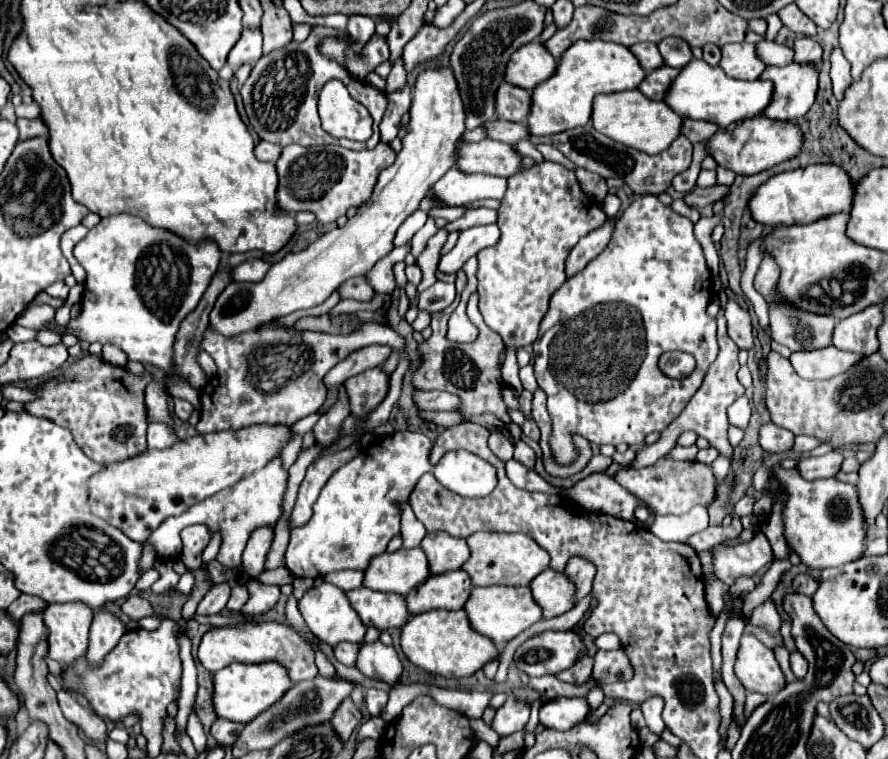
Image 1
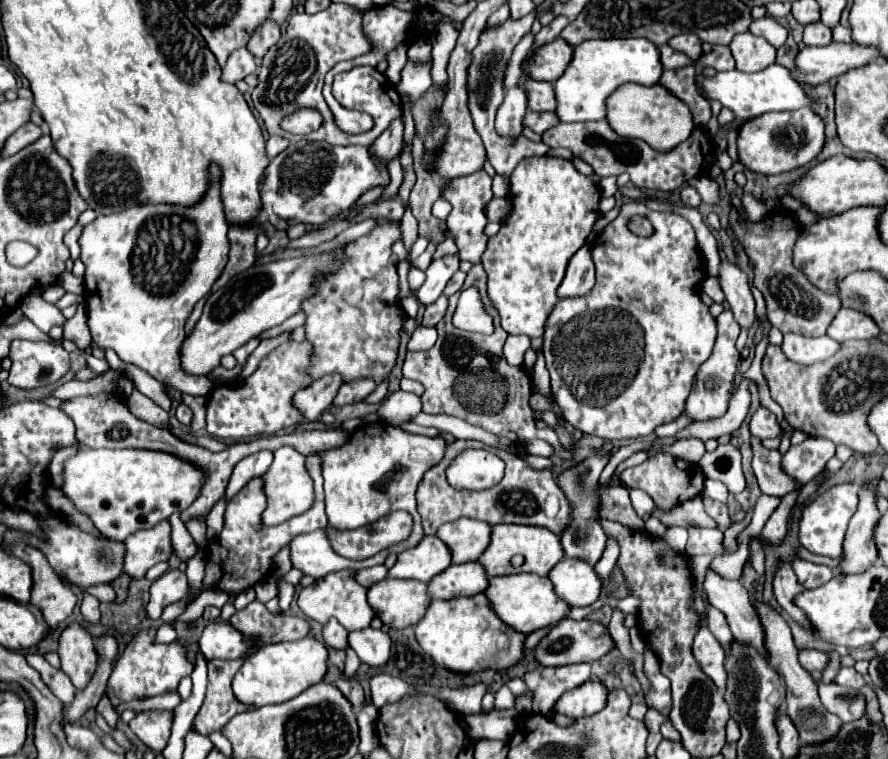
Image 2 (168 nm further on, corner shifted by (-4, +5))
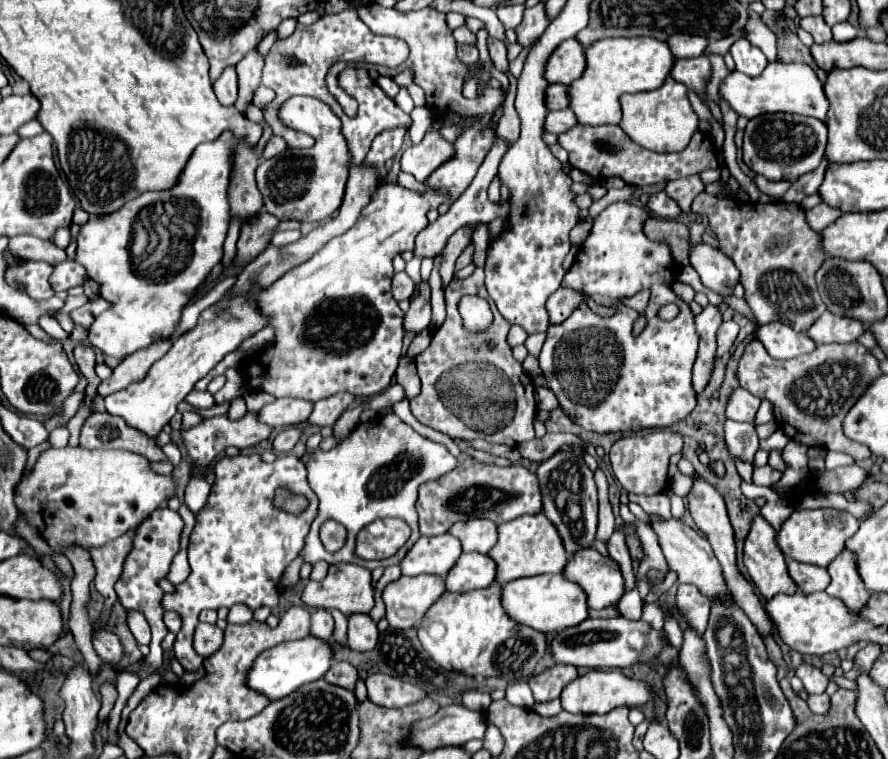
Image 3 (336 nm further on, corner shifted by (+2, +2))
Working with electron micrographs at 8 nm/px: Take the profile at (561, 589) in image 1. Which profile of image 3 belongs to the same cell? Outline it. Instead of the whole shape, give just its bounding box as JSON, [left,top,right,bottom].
[563,546,625,610]

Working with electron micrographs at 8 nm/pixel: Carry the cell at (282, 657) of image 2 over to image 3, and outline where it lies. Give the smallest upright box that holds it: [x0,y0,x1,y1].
[249,636,335,700]

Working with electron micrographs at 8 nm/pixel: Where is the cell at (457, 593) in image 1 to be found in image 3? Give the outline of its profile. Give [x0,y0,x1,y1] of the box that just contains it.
[445,554,497,592]

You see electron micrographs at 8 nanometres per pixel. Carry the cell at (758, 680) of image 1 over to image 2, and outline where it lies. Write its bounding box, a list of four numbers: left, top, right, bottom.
[703,571,769,659]

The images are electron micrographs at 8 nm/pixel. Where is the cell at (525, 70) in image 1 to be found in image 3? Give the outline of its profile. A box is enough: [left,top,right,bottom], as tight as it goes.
[545,40,585,84]

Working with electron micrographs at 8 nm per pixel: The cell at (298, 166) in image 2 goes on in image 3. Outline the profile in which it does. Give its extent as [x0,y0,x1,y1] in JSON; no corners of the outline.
[255,96,349,222]

